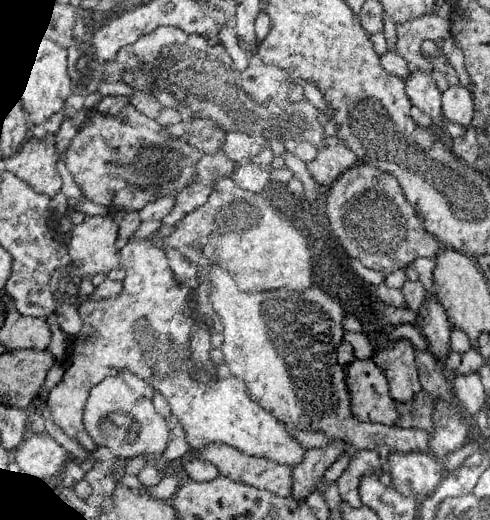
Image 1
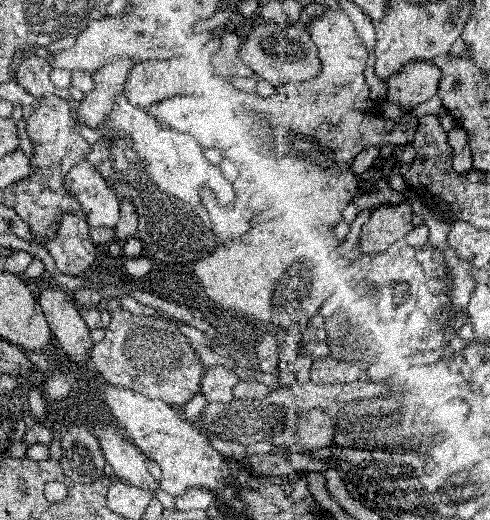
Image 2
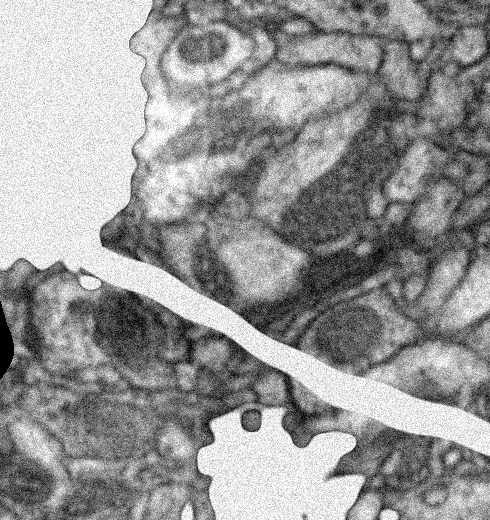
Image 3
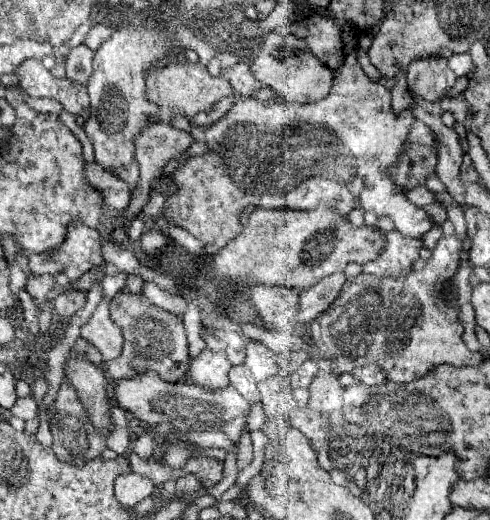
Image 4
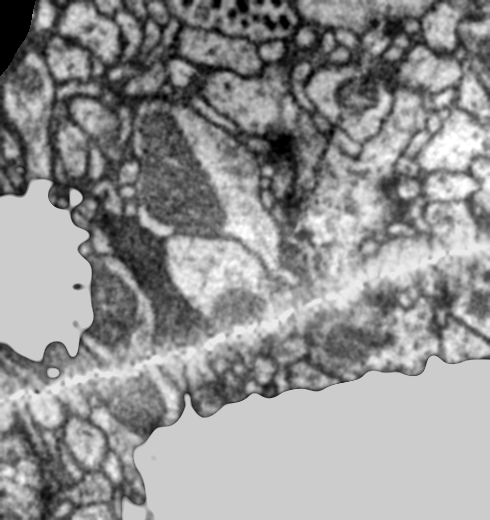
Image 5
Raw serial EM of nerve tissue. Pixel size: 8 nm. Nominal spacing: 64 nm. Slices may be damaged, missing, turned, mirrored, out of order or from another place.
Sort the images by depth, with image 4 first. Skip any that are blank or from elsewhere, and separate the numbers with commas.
4, 2, 3, 1, 5

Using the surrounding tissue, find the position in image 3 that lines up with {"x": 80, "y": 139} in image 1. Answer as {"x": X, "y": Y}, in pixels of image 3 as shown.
{"x": 38, "y": 316}

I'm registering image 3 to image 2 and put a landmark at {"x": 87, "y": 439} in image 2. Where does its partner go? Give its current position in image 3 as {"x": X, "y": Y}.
{"x": 402, "y": 445}

